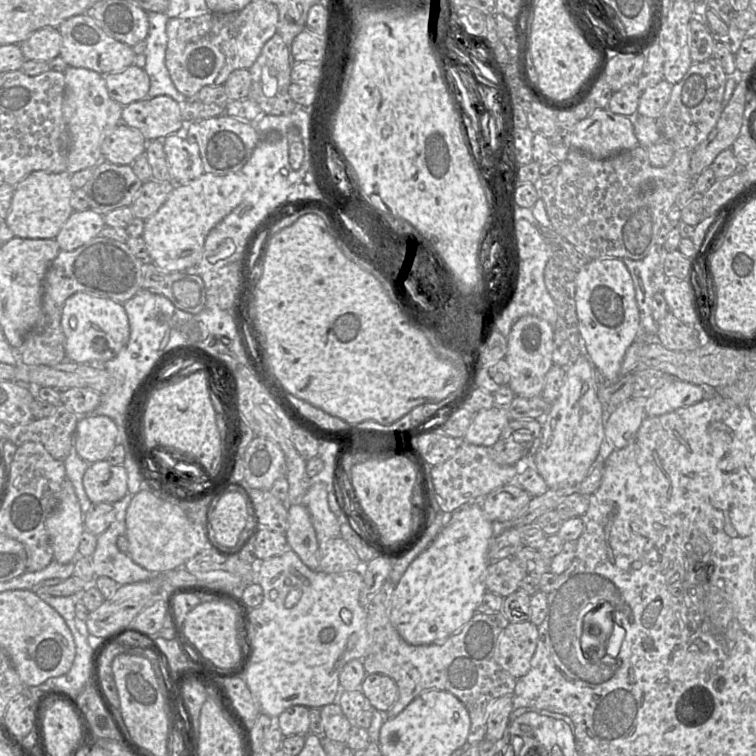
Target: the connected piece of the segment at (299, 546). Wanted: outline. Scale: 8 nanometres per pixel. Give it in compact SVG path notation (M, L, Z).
M302 504L288 506L288 528L285 537L288 548L294 551L309 569L320 571L319 542L309 512Z

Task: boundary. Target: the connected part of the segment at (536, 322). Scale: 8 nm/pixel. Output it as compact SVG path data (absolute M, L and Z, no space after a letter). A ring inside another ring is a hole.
M524 315L513 324L507 337L504 360L508 365L508 386L515 396L532 398L541 395L545 376L553 365L553 337L554 327L533 315Z

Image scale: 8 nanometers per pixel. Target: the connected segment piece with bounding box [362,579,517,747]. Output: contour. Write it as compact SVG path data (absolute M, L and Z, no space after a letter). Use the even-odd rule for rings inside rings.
M389 579L384 582L373 596L367 611L367 629L369 634L369 653L365 656L363 666L367 674L379 673L395 680L399 689L397 702L385 713L386 718L393 718L402 712L414 698L430 689L445 690L456 696L467 708L471 726L468 735L468 745L479 745L486 738L486 719L488 704L502 696L512 696L517 679L504 671L498 664L498 639L502 631L510 623L504 614L476 612L473 617L454 635L442 642L429 645L413 645L406 642L392 625L389 619L390 599L395 585Z

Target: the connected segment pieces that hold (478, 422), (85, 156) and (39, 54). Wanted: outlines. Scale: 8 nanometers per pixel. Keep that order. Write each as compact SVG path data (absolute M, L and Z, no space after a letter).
M493 406L475 413L464 436L464 441L485 447L492 447L501 437L510 419L507 408Z
M70 66L64 75L63 117L69 133L66 171L74 174L86 168L95 168L103 160L102 143L122 123L123 106L109 96L104 75L86 68Z
M43 27L21 44L26 60L49 62L60 56L62 37L56 27Z

